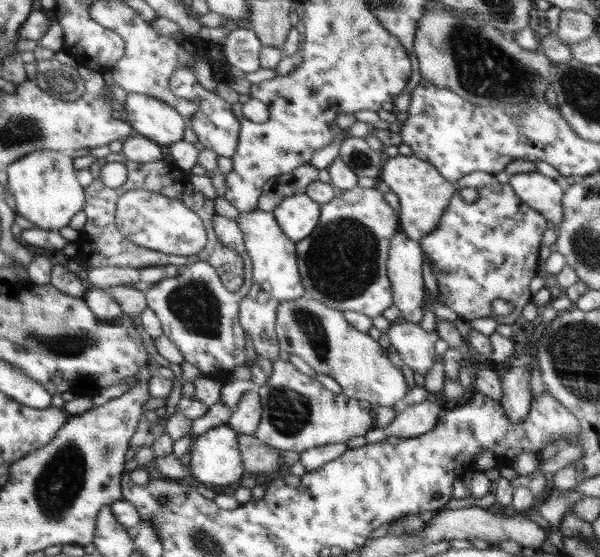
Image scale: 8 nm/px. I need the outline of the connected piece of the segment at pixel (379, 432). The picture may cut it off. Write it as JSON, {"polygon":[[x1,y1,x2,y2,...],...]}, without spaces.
{"polygon":[[423,401,410,406,401,406,395,419,384,428,373,427,366,433,369,444,385,441,395,435,401,438,417,437,437,425,442,410,437,404]]}

